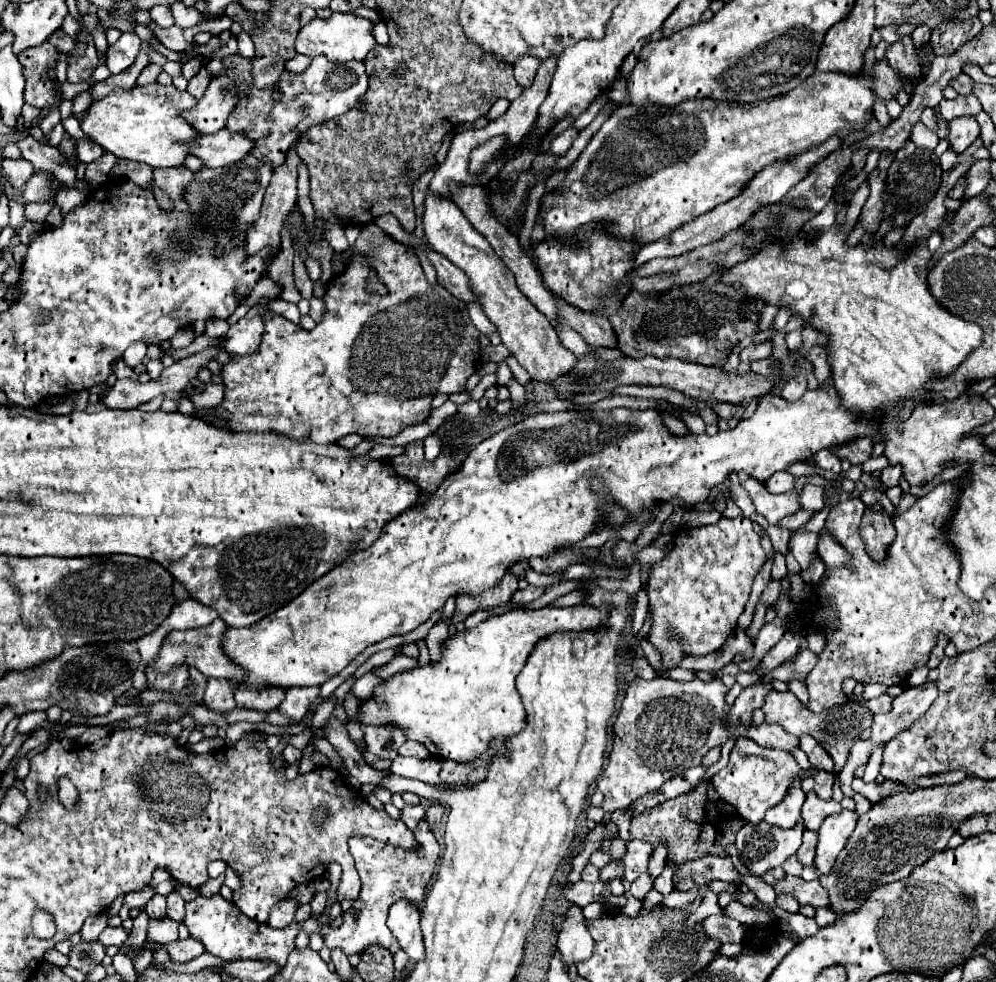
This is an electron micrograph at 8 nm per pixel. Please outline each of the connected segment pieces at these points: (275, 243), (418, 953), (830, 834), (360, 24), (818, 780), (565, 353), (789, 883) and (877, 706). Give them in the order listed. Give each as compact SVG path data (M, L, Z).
M293 144L291 150L287 152L287 160L277 170L273 170L273 178L271 178L271 184L265 192L259 220L255 220L255 224L251 224L251 232L247 232L247 252L249 254L255 254L263 246L269 246L269 244L273 246L273 250L279 250L279 244L281 244L279 234L283 228L283 220L295 208L295 200L297 200L297 172L299 172L301 160L299 160L295 148L297 148L297 144Z
M397 900L389 908L387 926L393 936L399 940L399 946L411 960L423 960L423 936L419 928L419 908L413 906L409 900Z
M841 810L835 816L827 816L819 828L819 844L817 844L817 856L815 856L815 866L819 874L827 874L839 852L843 850L849 834L855 830L857 824L857 812L855 810Z
M333 12L327 20L315 18L311 20L307 26L303 26L297 34L295 40L295 50L299 54L307 54L307 56L319 56L325 54L329 60L333 62L347 62L347 60L363 60L369 50L377 44L375 36L371 34L375 22L355 16L355 14L345 14L345 12Z
M817 772L815 774L815 792L819 798L823 800L829 800L831 794L833 794L833 780L835 776L829 774L829 772Z
M425 192L423 226L427 244L467 274L471 290L479 298L485 316L497 328L503 346L517 358L533 380L553 382L559 374L565 374L575 366L575 354L559 344L559 336L551 322L523 296L523 292L519 292L511 270L503 264L503 260L499 260L499 256L495 256L485 236L475 232L453 200L439 200L439 196Z
M785 876L783 880L777 880L773 884L775 892L787 892L791 896L795 896L799 900L799 904L811 904L813 908L819 906L829 906L829 898L827 898L827 890L819 884L819 880L807 882L803 878L797 876Z
M883 694L883 696L877 696L873 700L867 702L867 708L873 712L873 714L881 714L881 712L889 712L891 710L891 696L889 694Z

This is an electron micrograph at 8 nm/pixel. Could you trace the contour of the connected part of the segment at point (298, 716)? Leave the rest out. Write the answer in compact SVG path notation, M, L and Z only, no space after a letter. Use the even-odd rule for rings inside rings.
M287 688L285 690L285 700L279 706L279 712L287 718L291 718L293 722L303 720L303 716L307 714L311 702L317 698L319 688Z

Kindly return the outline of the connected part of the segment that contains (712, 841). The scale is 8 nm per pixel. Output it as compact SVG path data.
M699 782L691 792L681 794L679 798L667 800L655 808L649 808L637 816L633 816L631 822L631 838L639 838L643 842L653 844L653 850L659 844L667 846L667 858L665 864L679 868L679 864L683 864L683 860L695 860L695 856L729 856L727 854L727 846L735 844L735 834L739 832L739 828L745 824L745 820L741 816L737 816L735 812L725 814L725 818L721 816L721 806L723 806L723 798L715 792L715 788L711 788L711 782Z

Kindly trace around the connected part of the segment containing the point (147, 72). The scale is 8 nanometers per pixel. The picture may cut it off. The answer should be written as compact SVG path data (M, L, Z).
M149 64L149 66L141 72L141 76L137 78L137 84L151 84L151 82L155 82L157 76L161 74L161 70L163 70L163 66L159 66L159 64Z

